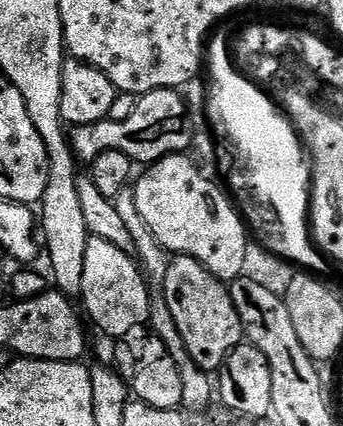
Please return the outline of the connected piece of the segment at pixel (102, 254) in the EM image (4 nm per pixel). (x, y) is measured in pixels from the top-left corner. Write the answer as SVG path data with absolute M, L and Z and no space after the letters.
M90 237L86 263L80 301L85 302L83 310L88 321L116 340L124 340L133 329L144 327L149 321L149 288L134 255L115 248L115 244L107 244L107 240Z

